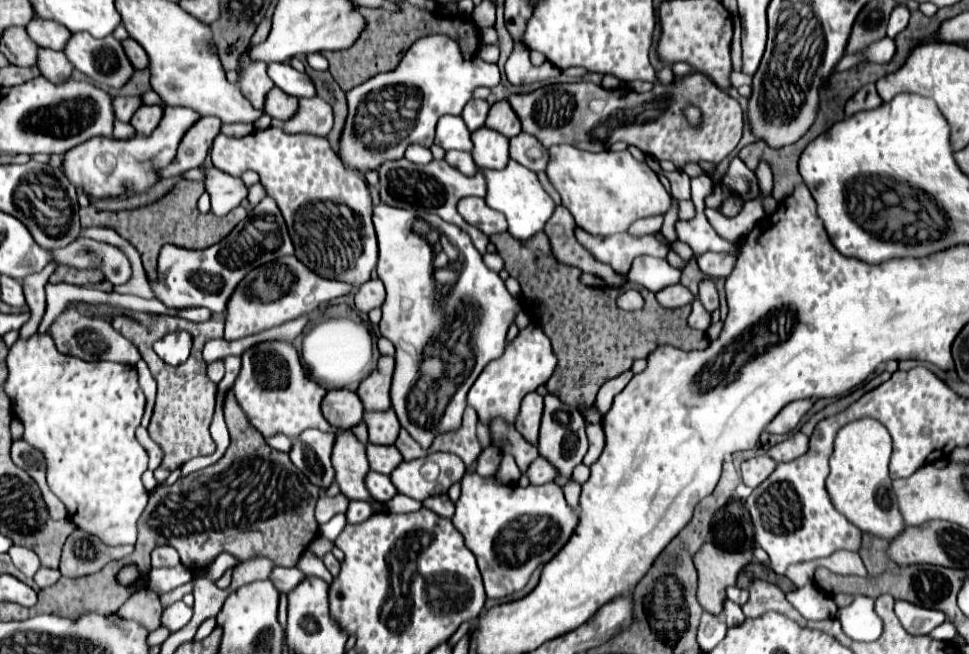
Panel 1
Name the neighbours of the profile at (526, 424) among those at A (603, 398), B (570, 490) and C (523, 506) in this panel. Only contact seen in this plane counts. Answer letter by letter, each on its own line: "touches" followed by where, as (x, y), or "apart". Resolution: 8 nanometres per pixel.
A: apart
B: apart
C: apart

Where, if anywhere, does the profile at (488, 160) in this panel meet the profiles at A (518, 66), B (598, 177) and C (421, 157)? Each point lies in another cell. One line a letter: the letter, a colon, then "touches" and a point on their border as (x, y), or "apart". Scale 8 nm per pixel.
A: apart
B: apart
C: apart

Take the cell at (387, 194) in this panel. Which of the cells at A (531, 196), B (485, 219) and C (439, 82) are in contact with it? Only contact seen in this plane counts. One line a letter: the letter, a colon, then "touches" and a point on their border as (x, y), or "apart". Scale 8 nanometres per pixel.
A: touches (485, 182)
B: touches (464, 218)
C: touches (389, 160)

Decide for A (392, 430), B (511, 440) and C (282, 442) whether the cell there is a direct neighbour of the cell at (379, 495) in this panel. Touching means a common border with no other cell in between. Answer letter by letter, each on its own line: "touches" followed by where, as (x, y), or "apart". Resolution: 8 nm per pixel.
A: apart
B: apart
C: apart

